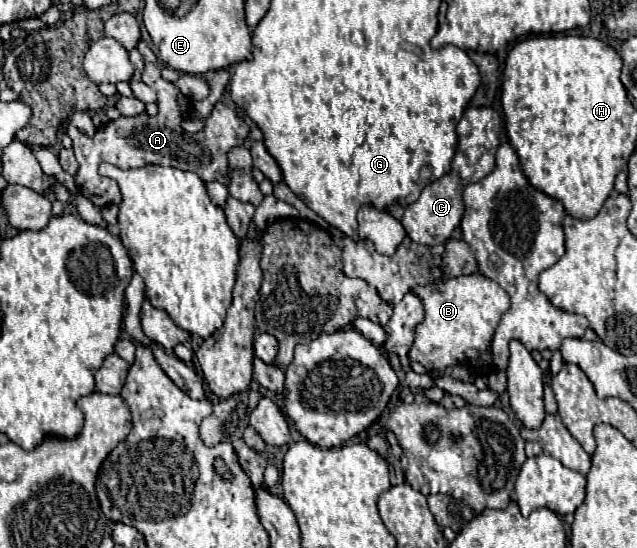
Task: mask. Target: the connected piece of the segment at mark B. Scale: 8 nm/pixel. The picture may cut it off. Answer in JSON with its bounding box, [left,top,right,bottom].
[332,236,508,370]

